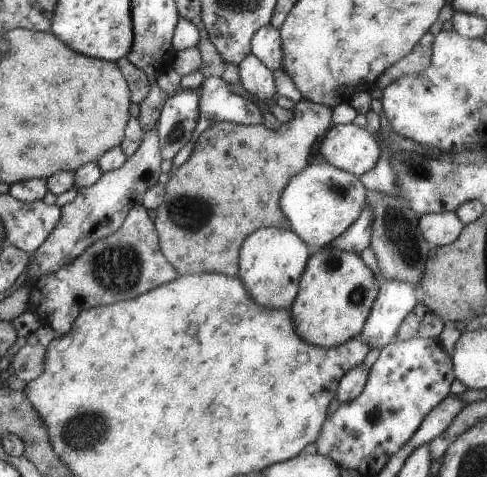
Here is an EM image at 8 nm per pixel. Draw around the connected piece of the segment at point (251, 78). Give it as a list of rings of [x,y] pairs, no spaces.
[[[250,54],[240,62],[238,72],[240,72],[240,84],[252,96],[259,100],[277,97],[272,70],[268,69],[256,56]]]

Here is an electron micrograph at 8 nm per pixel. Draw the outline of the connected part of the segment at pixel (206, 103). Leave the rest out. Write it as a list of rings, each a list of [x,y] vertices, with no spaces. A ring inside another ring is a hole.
[[[209,77],[205,80],[205,82],[201,85],[200,90],[198,90],[199,94],[199,121],[196,124],[196,127],[192,133],[192,138],[190,141],[181,148],[173,158],[173,165],[169,172],[169,179],[176,170],[176,168],[180,168],[188,158],[190,158],[190,154],[192,154],[192,150],[194,150],[194,146],[198,141],[198,138],[208,129],[211,128],[212,125],[218,124],[219,121],[233,123],[236,125],[254,125],[263,122],[263,117],[261,114],[260,107],[258,107],[254,102],[248,100],[248,98],[242,98],[240,94],[236,94],[236,92],[232,92],[230,88],[228,88],[228,82],[224,82],[221,77]]]

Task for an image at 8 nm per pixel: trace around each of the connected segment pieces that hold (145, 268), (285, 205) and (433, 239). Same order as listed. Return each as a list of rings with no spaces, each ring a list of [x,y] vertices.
[[[136,204],[116,233],[99,239],[72,263],[66,264],[52,275],[38,278],[31,286],[27,310],[36,314],[42,324],[49,325],[59,336],[67,335],[82,310],[137,298],[160,284],[175,280],[176,277],[179,277],[179,274],[164,256],[162,246],[158,244],[158,230],[154,228],[148,210],[142,204]]]
[[[329,163],[310,164],[290,180],[279,204],[292,230],[312,251],[322,249],[339,238],[361,216],[368,190],[358,177]]]
[[[454,211],[428,213],[418,222],[424,239],[433,247],[454,243],[465,226]]]

